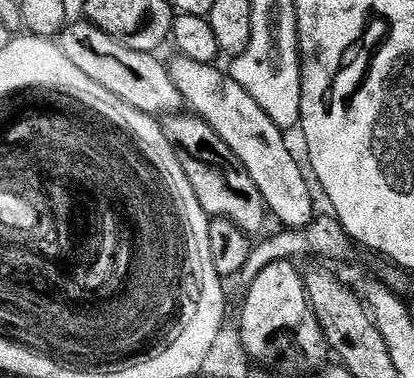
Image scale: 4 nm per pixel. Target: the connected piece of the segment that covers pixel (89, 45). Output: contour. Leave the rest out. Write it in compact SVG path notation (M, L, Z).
M78 18L74 24L73 21L66 23L59 33L59 43L63 54L67 54L77 69L99 82L99 86L111 90L111 94L123 98L123 102L150 114L168 114L182 107L181 95L175 90L175 82L171 82L168 67L160 64L154 53L131 50L131 46L123 46L123 42L111 38L111 34L84 18Z

